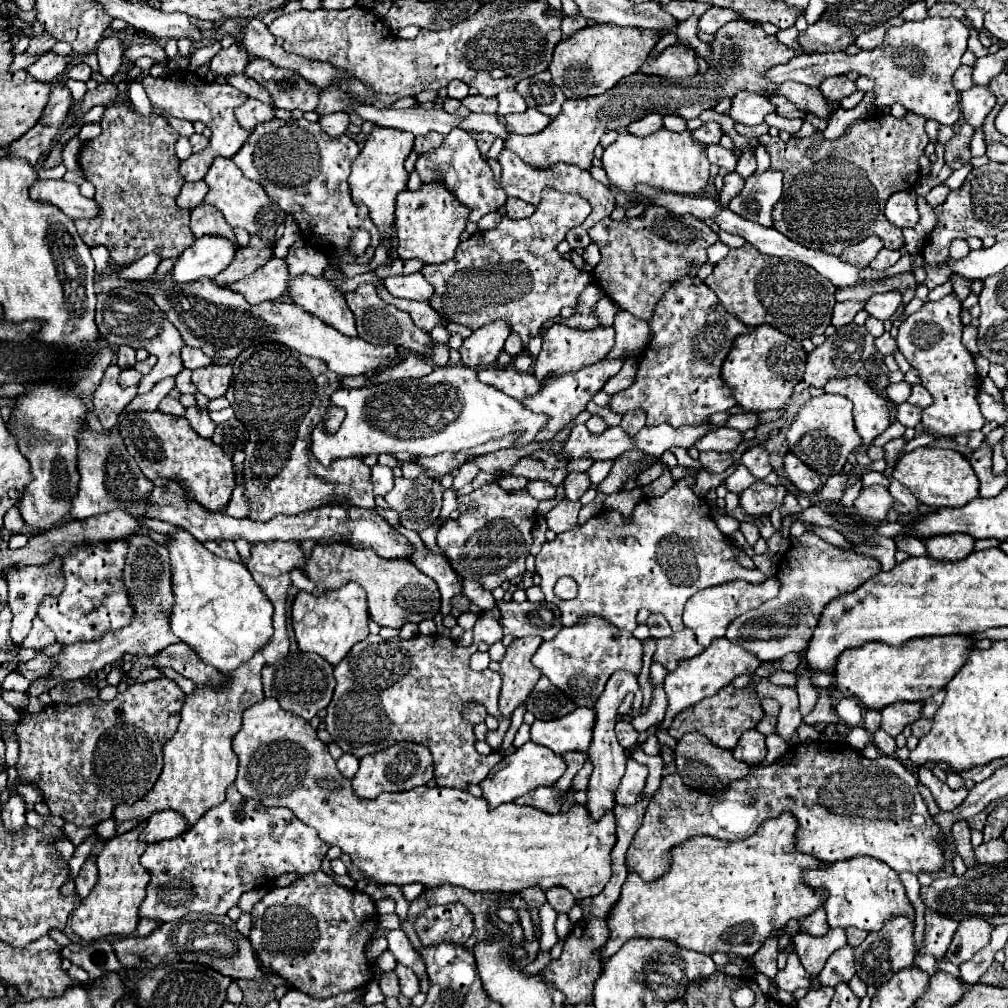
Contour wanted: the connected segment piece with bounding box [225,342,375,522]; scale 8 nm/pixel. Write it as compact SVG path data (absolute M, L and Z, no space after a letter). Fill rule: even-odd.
M261 342L261 344L253 344L253 346L249 346L247 350L243 350L241 354L239 354L239 358L235 360L235 364L233 364L233 376L231 376L231 384L229 384L229 390L227 390L227 394L225 394L225 398L231 402L231 408L235 410L235 416L247 426L247 430L249 430L249 442L247 442L247 446L245 446L245 454L247 454L247 458L245 458L245 462L243 462L243 466L245 466L245 498L251 502L251 514L249 514L249 518L253 518L253 520L271 520L273 516L277 516L277 514L299 514L299 512L305 512L305 510L311 510L311 508L317 508L317 506L321 506L321 504L329 504L331 500L337 500L337 502L341 502L343 498L347 498L349 500L349 504L353 504L353 506L359 506L359 508L373 508L375 506L375 502L373 502L373 484L371 484L371 468L369 466L365 466L363 462L361 462L361 458L341 458L341 460L335 460L335 464L331 464L329 468L323 468L317 460L315 460L315 456L309 452L309 446L311 446L311 432L313 432L313 428L319 424L319 420L325 420L325 430L327 432L337 432L337 428L341 426L341 422L343 422L343 418L345 418L345 414L343 414L343 410L341 408L331 408L329 412L327 412L327 406L329 406L329 396L335 392L339 388L339 376L337 374L331 374L331 370L321 362L321 360L317 360L317 358L305 358L305 356L301 356L299 352L295 352L295 350L289 350L287 346L283 346L283 344L273 344L273 342Z

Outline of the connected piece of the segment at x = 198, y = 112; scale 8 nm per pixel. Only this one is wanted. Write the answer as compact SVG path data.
M191 70L171 72L163 78L153 78L153 76L145 74L141 78L141 84L143 84L153 106L165 110L166 113L178 119L192 123L201 121L213 130L213 136L211 136L209 146L205 150L191 154L187 160L179 162L179 174L183 176L185 182L201 180L207 174L207 168L211 166L213 158L217 158L217 156L231 158L233 154L237 154L239 148L243 146L243 142L251 134L249 130L243 130L233 116L233 108L241 106L247 100L247 96L243 96L243 92L239 92L237 88L231 88L229 84L207 84L207 82L199 80L195 74L191 74Z

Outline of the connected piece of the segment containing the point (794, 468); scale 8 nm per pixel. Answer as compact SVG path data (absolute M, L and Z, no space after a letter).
M787 452L787 456L785 456L785 474L787 474L789 482L803 494L813 494L821 486L821 478L817 476L817 472L813 472L809 466L805 466L791 452Z

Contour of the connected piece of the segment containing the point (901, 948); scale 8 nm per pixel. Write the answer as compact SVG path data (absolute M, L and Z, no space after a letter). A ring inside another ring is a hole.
M891 916L887 924L879 932L869 932L869 936L855 948L855 968L865 984L873 984L879 988L889 982L891 976L903 968L911 968L915 960L915 938L913 938L915 922L909 916Z

